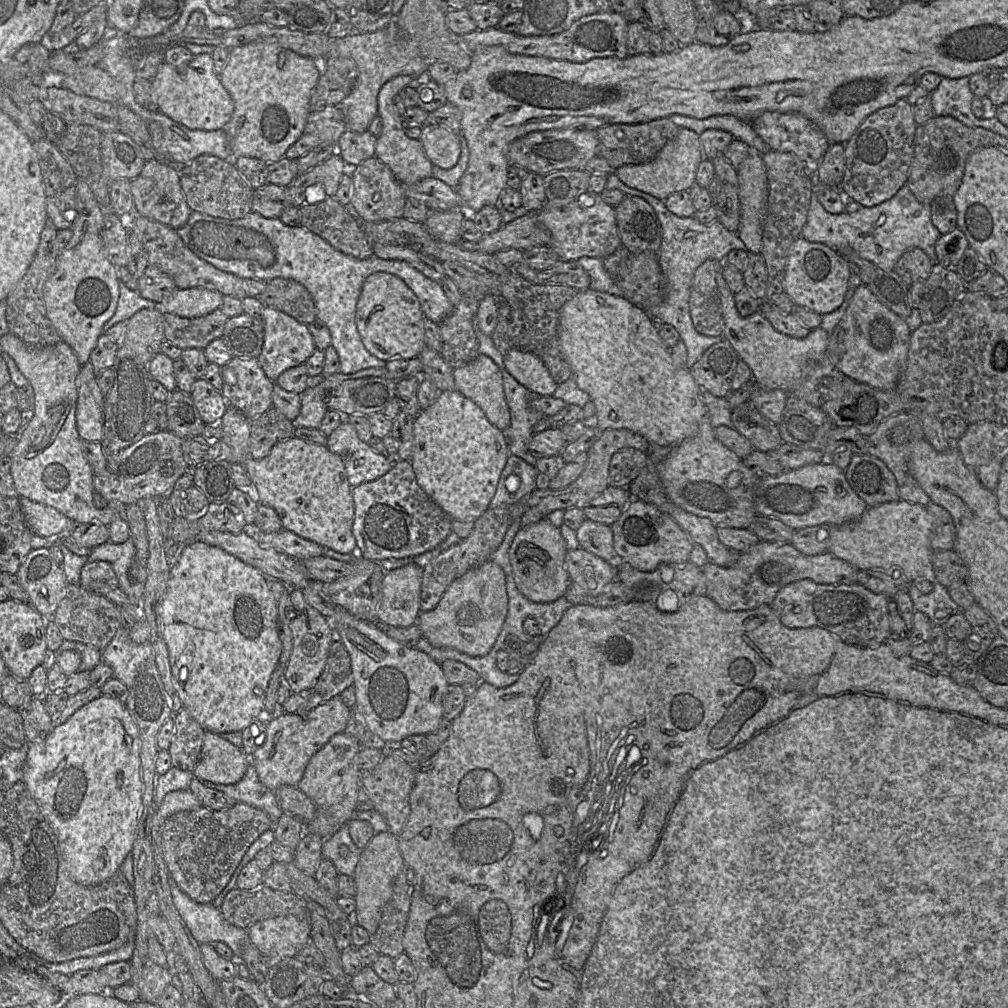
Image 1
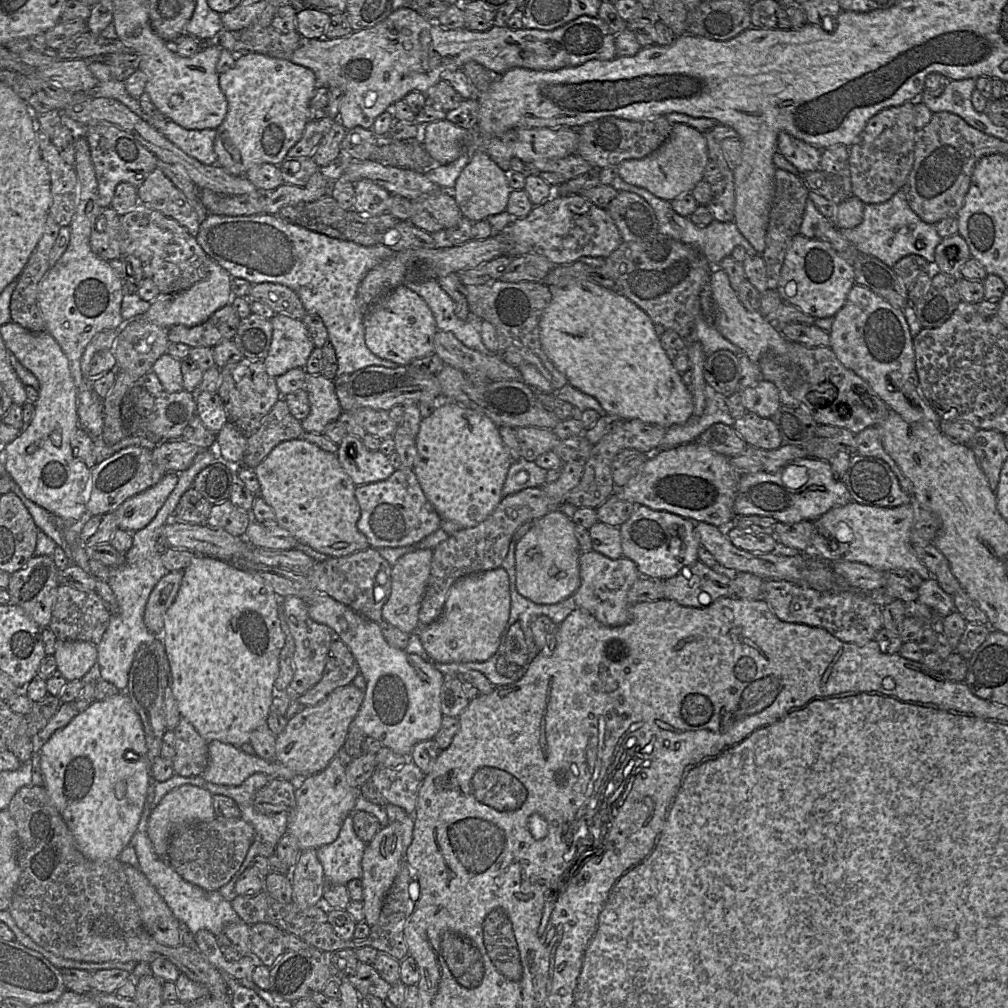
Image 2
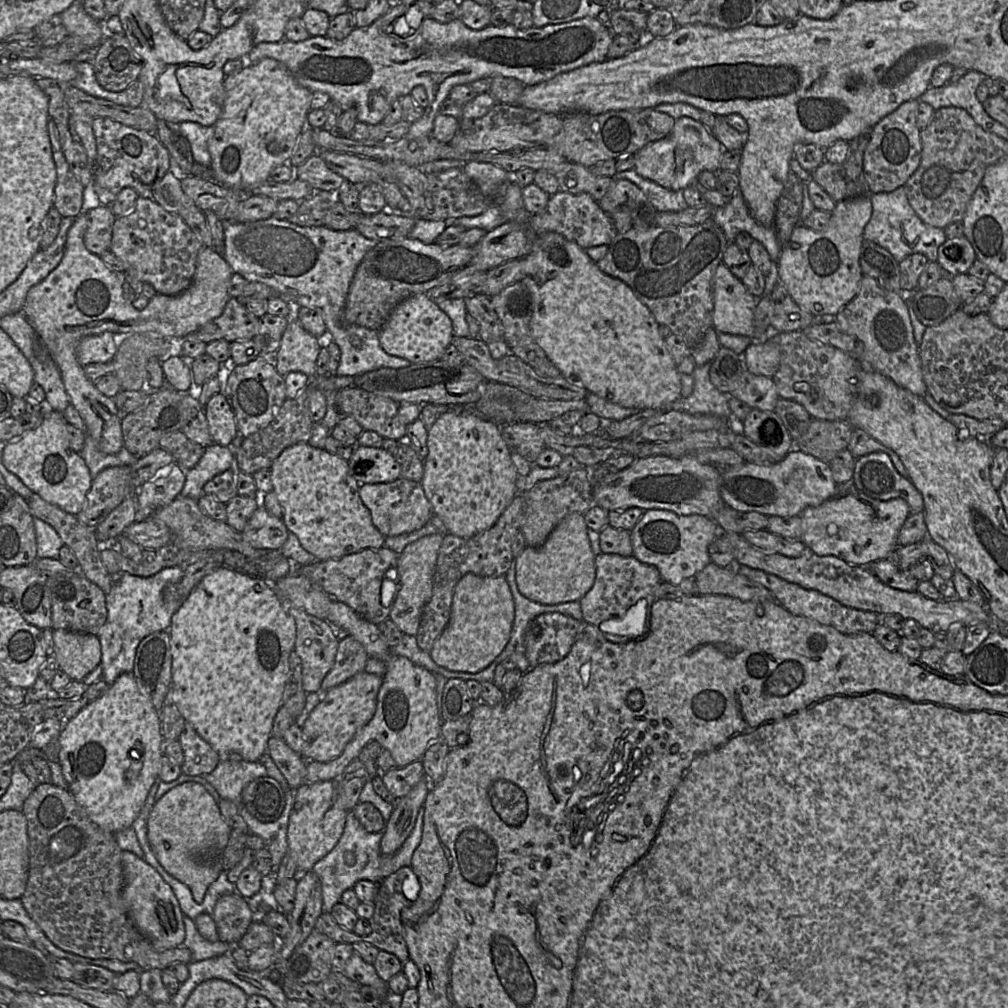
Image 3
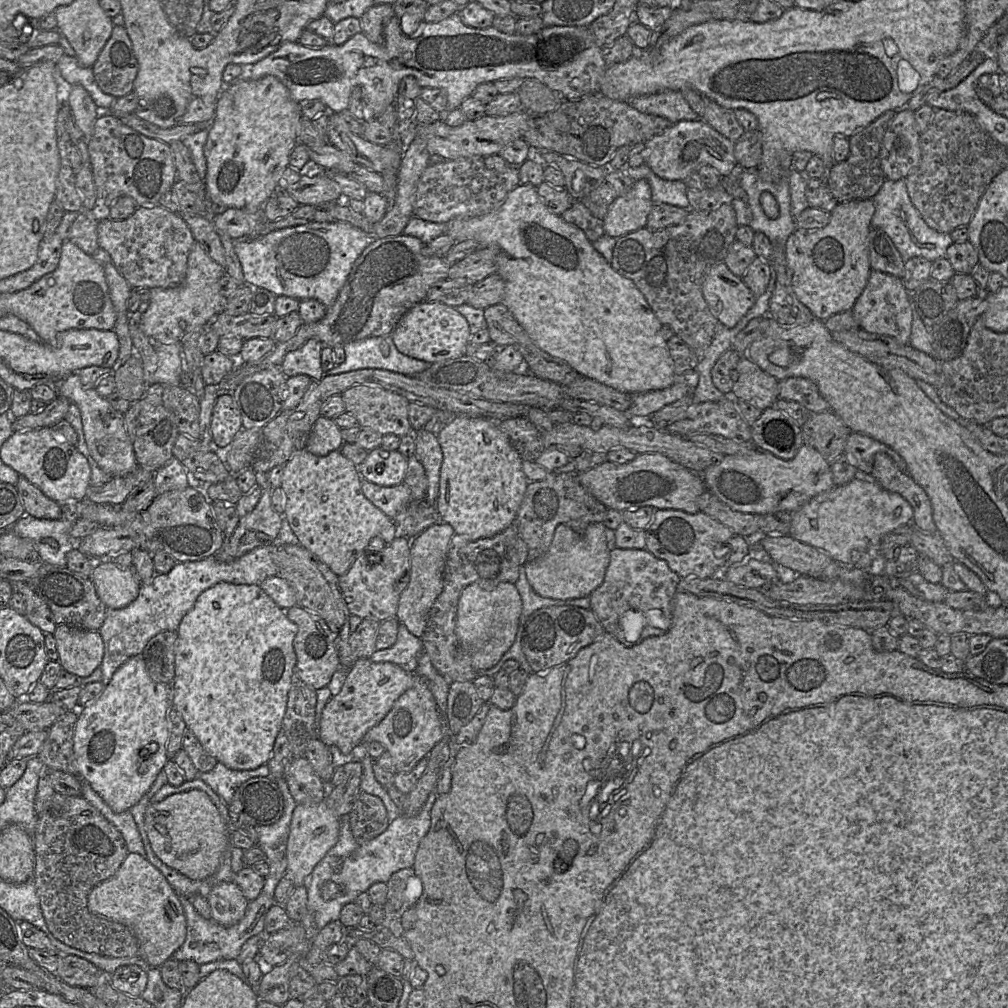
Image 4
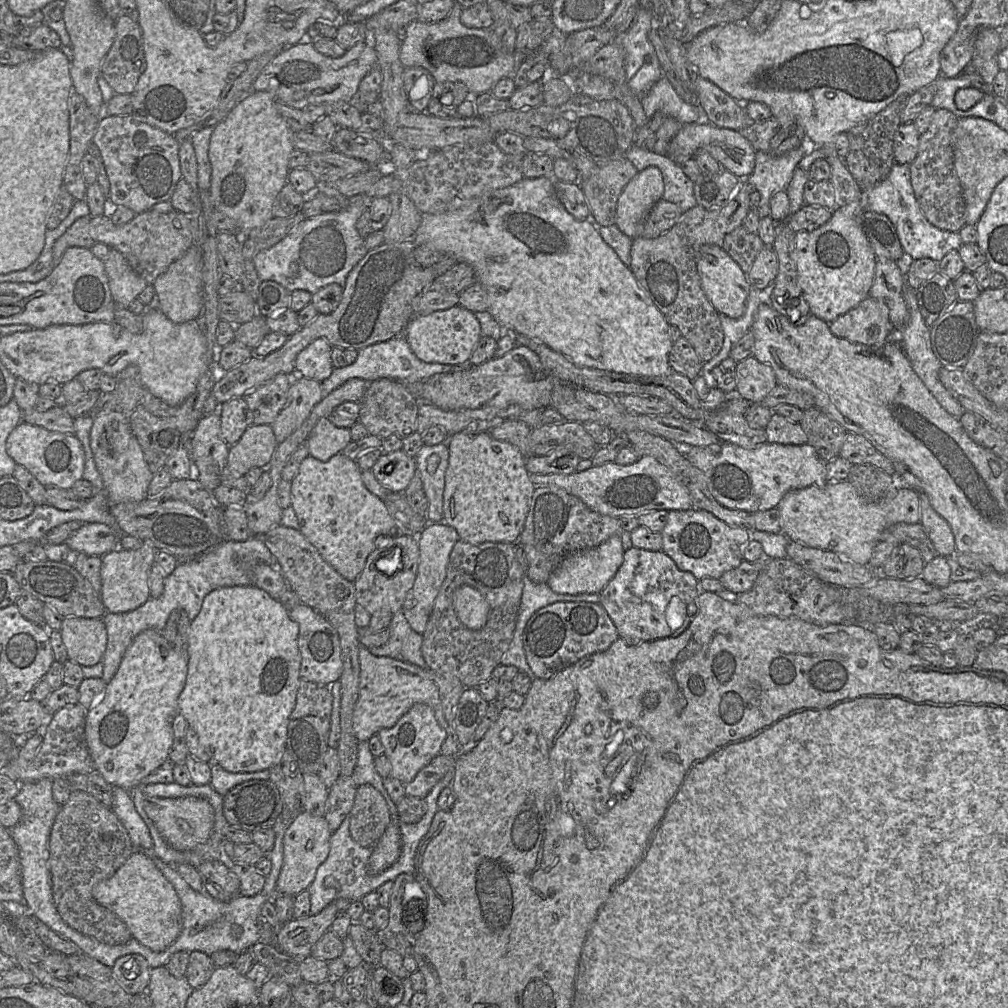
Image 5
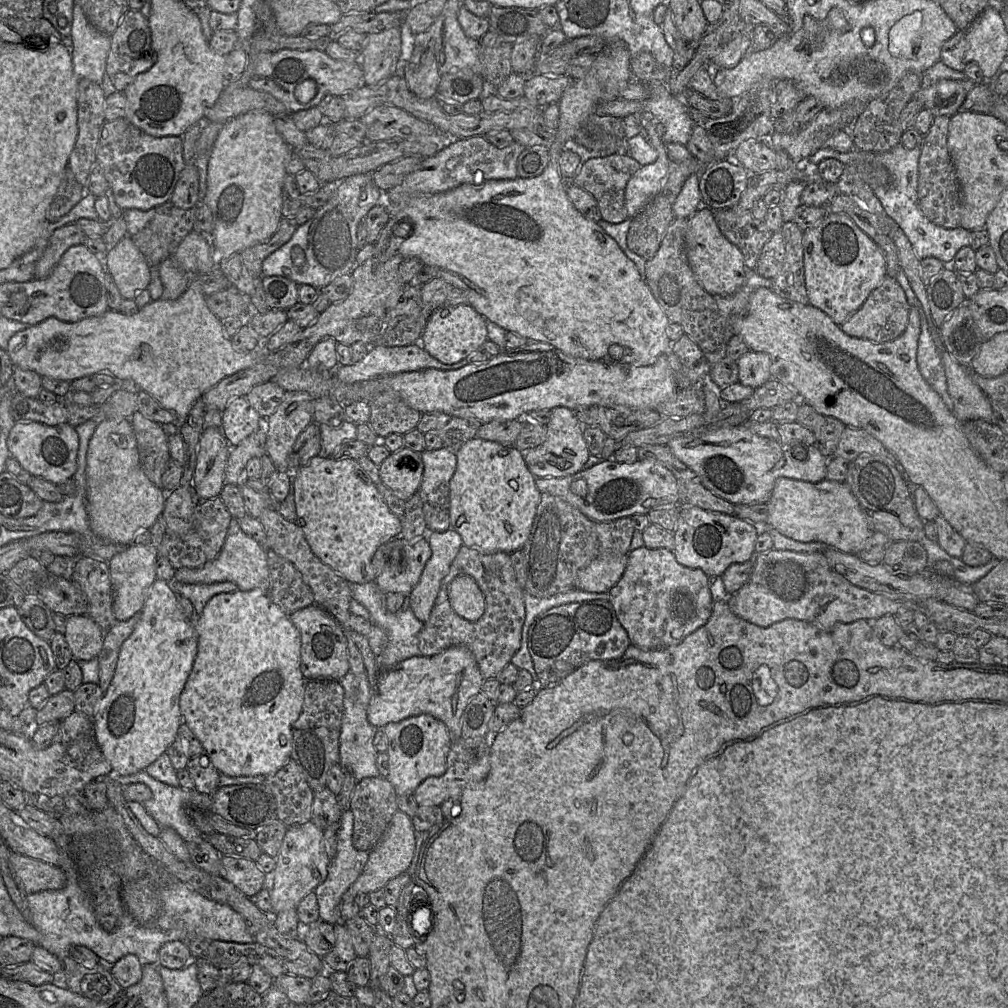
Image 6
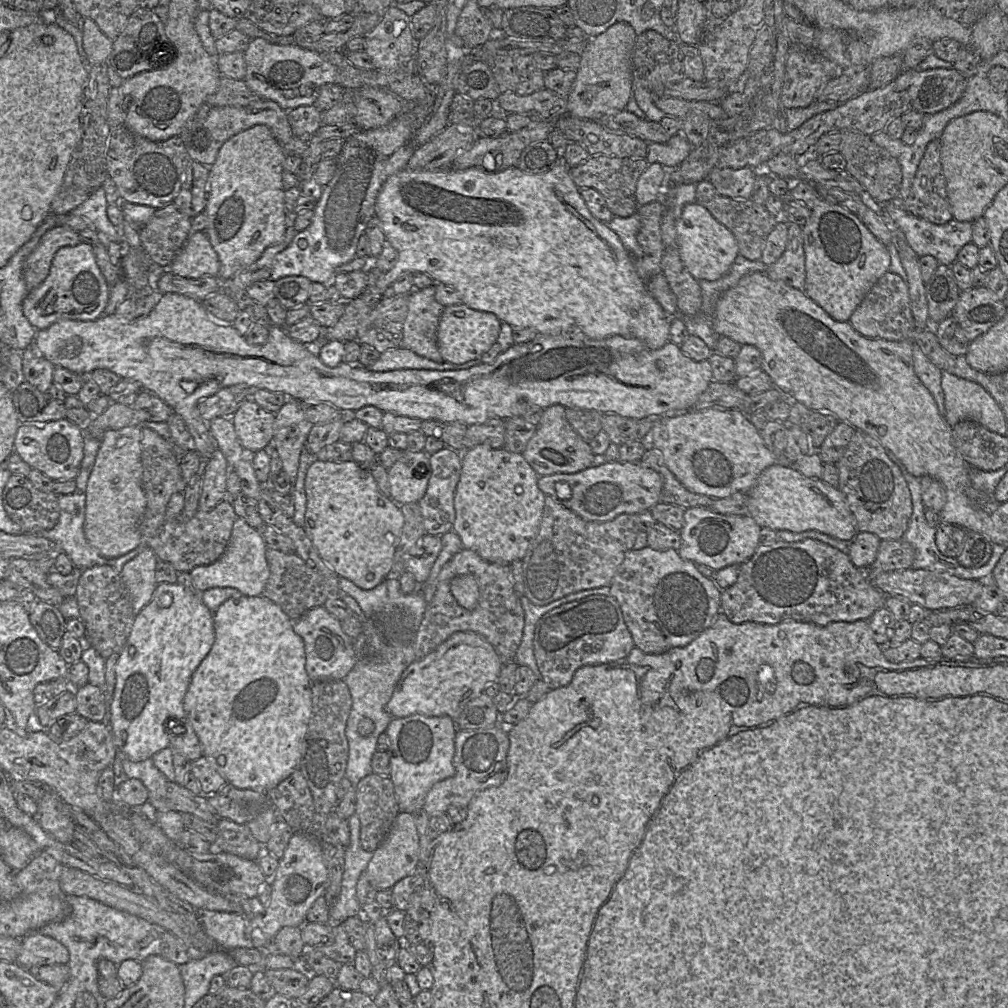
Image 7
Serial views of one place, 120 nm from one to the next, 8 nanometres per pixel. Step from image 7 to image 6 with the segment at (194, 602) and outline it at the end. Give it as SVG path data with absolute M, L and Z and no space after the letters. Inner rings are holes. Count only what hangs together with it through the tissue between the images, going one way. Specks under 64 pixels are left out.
M156 578L133 632L121 646L113 679L92 718L96 740L111 763L113 772L120 775L131 775L146 769L167 751L183 723L179 699L192 670L198 636L194 621L187 619L176 596L170 583Z

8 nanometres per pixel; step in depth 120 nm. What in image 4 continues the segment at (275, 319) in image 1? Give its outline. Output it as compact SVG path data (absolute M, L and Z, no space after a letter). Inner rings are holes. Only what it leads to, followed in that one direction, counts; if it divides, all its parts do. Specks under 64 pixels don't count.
M309 339L301 347L285 355L280 369L286 377L308 375L313 380L321 380L325 374L321 365L323 347L318 339Z

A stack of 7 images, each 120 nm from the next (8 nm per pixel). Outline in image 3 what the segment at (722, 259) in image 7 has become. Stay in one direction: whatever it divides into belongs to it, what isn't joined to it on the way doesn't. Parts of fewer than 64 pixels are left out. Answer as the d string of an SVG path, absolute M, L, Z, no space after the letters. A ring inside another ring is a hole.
M721 263L712 279L713 328L717 333L742 335L755 340L753 319L757 299Z

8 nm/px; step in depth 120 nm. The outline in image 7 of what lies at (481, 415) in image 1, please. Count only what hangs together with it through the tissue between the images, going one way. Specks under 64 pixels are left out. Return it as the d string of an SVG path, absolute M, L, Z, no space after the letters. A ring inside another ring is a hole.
M478 445L462 452L461 474L454 495L455 520L452 530L460 537L463 548L473 550L491 563L510 565L513 561L522 560L538 534L545 505L545 494L538 488L538 478L539 476L526 462L522 454L511 453L503 448L493 449L488 445Z

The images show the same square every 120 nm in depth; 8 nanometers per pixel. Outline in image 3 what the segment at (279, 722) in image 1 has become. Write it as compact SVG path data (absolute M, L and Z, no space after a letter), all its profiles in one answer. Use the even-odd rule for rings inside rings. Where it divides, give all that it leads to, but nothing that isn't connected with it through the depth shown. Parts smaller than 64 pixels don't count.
M359 672L346 682L321 695L319 704L312 710L301 727L305 748L302 757L306 761L330 762L339 757L356 733L374 716L382 676Z

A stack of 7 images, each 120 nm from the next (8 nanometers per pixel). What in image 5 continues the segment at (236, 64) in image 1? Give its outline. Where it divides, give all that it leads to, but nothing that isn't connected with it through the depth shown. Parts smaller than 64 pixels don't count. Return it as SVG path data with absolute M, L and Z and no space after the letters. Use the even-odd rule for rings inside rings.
M252 91L214 126L210 138L212 204L236 222L237 236L247 235L274 217L274 201L288 182L294 132L278 113L276 102L267 91Z

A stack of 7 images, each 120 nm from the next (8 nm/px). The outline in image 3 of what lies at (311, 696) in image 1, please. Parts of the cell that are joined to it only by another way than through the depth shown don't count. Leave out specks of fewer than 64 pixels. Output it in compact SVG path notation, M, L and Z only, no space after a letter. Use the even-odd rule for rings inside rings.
M353 636L338 640L334 665L323 679L320 691L328 691L364 671L368 658L363 645Z

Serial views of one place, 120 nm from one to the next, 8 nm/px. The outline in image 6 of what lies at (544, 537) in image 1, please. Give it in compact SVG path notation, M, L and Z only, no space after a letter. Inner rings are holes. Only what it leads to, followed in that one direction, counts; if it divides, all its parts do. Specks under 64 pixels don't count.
M605 553L581 569L576 589L587 592L609 592L620 580L627 563L627 555Z

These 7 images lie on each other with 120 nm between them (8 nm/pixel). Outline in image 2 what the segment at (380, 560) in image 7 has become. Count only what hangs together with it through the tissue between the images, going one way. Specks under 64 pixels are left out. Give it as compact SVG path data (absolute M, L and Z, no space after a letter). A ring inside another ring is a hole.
M302 438L283 441L253 468L260 484L259 496L271 506L279 527L305 544L329 557L344 557L370 547L367 537L357 528L361 516L355 497L356 485L343 469L336 453L330 453Z

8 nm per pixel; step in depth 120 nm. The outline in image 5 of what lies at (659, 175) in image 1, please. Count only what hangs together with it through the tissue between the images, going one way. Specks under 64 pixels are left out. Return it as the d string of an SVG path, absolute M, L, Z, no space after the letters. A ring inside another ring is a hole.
M699 119L696 123L683 124L672 138L667 155L681 165L687 159L694 157L698 150L704 149L726 169L739 179L746 179L754 170L756 151L742 133L736 130L721 128L705 120Z

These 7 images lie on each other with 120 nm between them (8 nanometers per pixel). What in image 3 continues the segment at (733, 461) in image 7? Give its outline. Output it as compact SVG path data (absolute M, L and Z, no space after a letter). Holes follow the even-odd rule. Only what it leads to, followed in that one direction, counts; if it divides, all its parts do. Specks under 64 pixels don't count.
M793 449L785 458L770 465L744 462L742 465L721 471L720 495L724 505L741 512L758 512L766 516L792 517L801 515L808 507L817 507L838 493L830 465L812 455Z

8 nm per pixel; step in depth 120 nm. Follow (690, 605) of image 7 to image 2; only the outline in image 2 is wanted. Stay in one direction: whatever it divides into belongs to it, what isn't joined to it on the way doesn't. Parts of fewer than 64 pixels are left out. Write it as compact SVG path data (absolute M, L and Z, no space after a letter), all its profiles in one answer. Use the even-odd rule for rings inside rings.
M591 550L580 554L579 569L581 584L572 595L577 607L604 625L619 626L625 623L630 606L628 591L641 577L635 562L623 556L618 559L611 559Z

